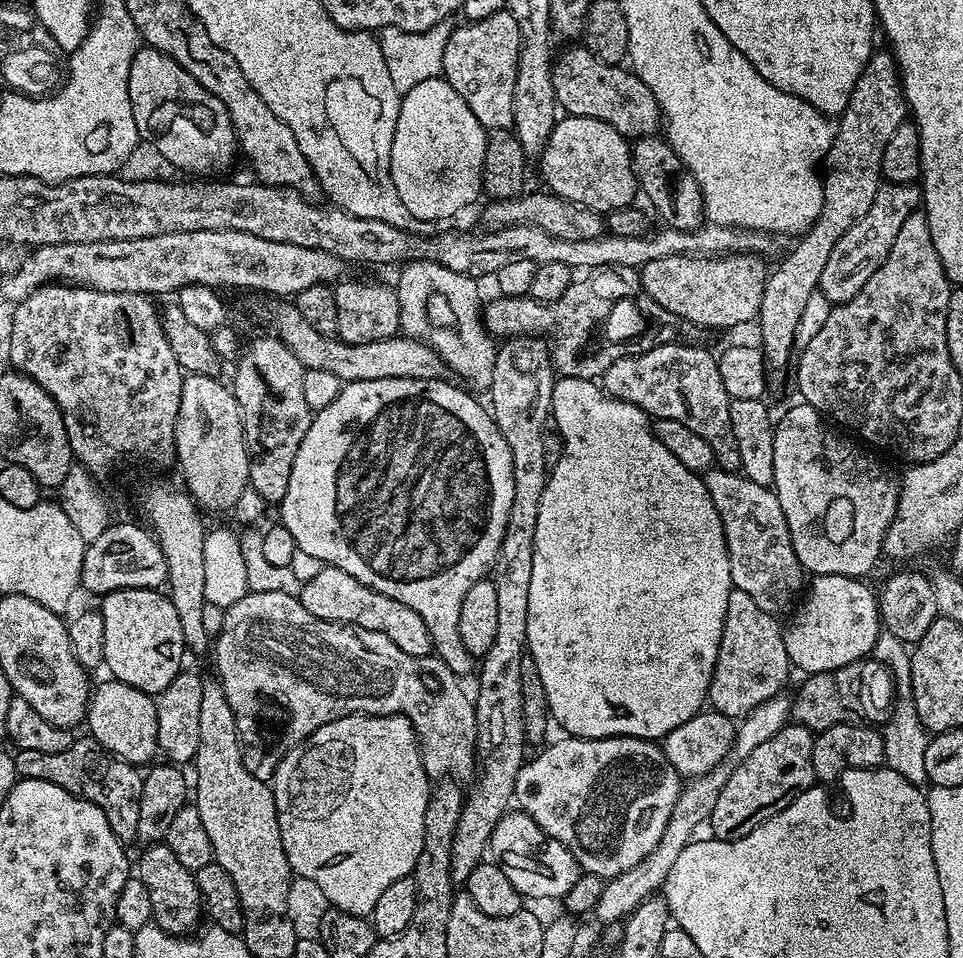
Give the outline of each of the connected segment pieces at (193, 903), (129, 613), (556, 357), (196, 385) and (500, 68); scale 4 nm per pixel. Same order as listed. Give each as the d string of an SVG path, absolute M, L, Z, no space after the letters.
M163 842L149 844L140 856L140 872L138 879L146 886L150 894L150 910L152 919L164 932L171 936L188 936L192 927L202 920L200 891L196 885L193 869L182 866L178 858L174 858L174 850Z
M123 588L107 592L99 601L98 610L102 614L102 622L106 626L104 639L105 669L109 668L111 679L126 682L126 686L134 686L149 694L159 694L174 682L174 678L182 670L180 664L186 657L184 639L182 638L182 622L178 622L178 610L174 610L171 600L163 591L154 588Z
M606 266L605 268L589 271L581 276L584 276L581 280L580 277L573 279L570 290L566 290L566 294L562 294L562 298L558 298L558 302L540 304L528 296L497 295L496 300L490 301L489 304L487 301L482 308L485 332L493 338L511 338L513 336L544 337L550 345L552 367L560 376L573 376L583 380L596 380L603 377L604 372L610 370L610 366L614 366L614 362L618 362L618 358L626 358L630 355L630 348L627 343L617 348L612 348L612 346L606 344L606 336L600 334L604 331L605 322L610 322L610 316L612 316L614 308L618 304L622 304L622 302L635 300L648 318L652 318L654 314L657 315L658 309L649 296L641 294L640 274L637 269L630 266Z
M199 374L185 375L182 386L182 402L178 410L176 423L175 463L180 463L180 472L184 475L183 487L187 489L193 500L201 509L209 508L212 512L232 510L248 482L248 451L244 449L244 423L240 417L240 407L231 387L215 376Z
M502 11L490 14L490 18L482 18L475 22L464 22L453 27L450 38L446 42L446 54L442 54L443 79L447 80L460 97L470 106L470 114L478 118L485 130L508 130L513 127L512 103L514 102L514 86L518 70L518 54L520 53L520 35L518 22L514 22L514 14Z

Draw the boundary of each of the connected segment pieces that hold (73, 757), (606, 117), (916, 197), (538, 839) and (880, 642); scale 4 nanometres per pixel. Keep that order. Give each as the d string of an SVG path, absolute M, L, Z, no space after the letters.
M91 738L73 739L72 744L66 746L66 750L58 750L58 754L42 754L42 750L19 750L12 756L12 761L19 779L54 782L54 786L62 786L62 790L86 802L94 802L94 806L106 814L106 822L110 822L110 830L114 830L114 838L118 838L120 844L131 846L137 843L138 806L144 785L141 769L137 765L118 759Z
M577 46L561 56L559 53L553 61L552 81L557 105L567 115L598 118L598 122L614 126L614 130L629 138L654 136L661 131L662 113L650 86L627 67L594 58L586 47Z
M881 183L878 194L874 194L870 211L858 218L858 222L854 222L854 226L850 226L850 230L846 230L846 234L838 238L834 250L830 250L830 258L822 269L818 291L833 306L854 298L854 294L858 294L858 290L866 286L870 274L874 274L874 270L878 270L878 266L886 262L886 254L890 254L890 246L894 246L894 234L898 234L902 222L906 222L906 218L910 218L910 214L917 211L921 204L922 192L915 183Z
M509 810L496 823L490 856L499 864L502 874L510 878L514 890L518 890L521 896L529 901L559 901L568 893L570 886L578 882L582 874L581 866L574 858L574 854L570 854L570 850L566 850L562 842L558 842L552 836L545 836L538 822L534 822L534 818L527 816L523 810Z
M881 631L871 655L878 662L882 662L892 674L894 685L894 703L892 713L888 715L888 720L882 726L884 734L884 764L890 770L902 774L906 782L917 786L928 784L926 774L926 746L928 745L930 734L922 726L922 718L918 718L918 710L914 710L914 690L912 689L912 679L910 678L910 655L909 645L903 640L894 638L894 634Z

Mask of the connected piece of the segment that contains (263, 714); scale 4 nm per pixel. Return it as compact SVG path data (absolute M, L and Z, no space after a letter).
M249 591L247 596L242 597L238 602L234 602L224 609L224 621L222 630L214 636L214 652L216 648L216 669L215 675L220 681L226 694L226 702L230 702L230 710L234 710L234 722L236 732L240 736L240 753L244 759L246 770L254 774L254 778L271 781L277 766L282 762L282 758L293 748L303 744L304 739L314 734L322 726L334 722L343 716L404 716L412 724L416 732L416 738L420 742L420 757L424 763L426 774L430 778L461 778L460 776L471 777L477 767L476 759L476 706L471 695L464 693L461 677L456 676L442 662L440 657L433 654L431 656L411 656L406 654L406 650L398 650L386 634L378 634L374 630L358 628L354 624L339 624L333 620L323 620L314 618L306 606L300 604L296 596L286 593L256 593Z

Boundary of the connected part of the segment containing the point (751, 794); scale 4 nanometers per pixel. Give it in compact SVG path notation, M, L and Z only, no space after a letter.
M795 722L784 725L774 738L766 738L762 746L757 746L745 760L733 767L726 778L726 786L718 794L718 802L714 802L714 810L710 817L711 835L717 840L737 840L754 826L762 826L766 818L786 810L794 798L798 798L816 783L812 755L816 737L806 726Z

